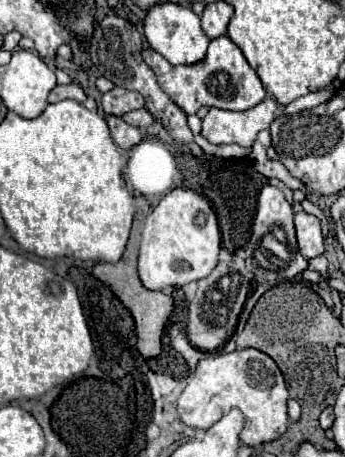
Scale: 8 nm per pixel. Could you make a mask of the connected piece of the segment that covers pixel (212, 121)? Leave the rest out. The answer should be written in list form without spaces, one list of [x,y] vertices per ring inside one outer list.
[[[265,98],[255,108],[245,112],[231,112],[221,108],[209,108],[209,114],[203,118],[203,136],[211,144],[239,144],[243,148],[251,148],[257,134],[271,126],[275,120],[277,102],[273,98]]]

